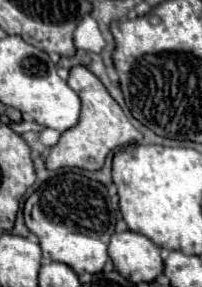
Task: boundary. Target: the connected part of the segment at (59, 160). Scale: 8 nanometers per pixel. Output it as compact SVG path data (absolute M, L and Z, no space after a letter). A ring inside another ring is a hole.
M84 65L70 69L70 87L78 93L82 99L82 113L78 125L64 131L60 141L50 149L46 157L48 169L60 169L60 167L78 167L84 171L98 171L104 165L104 157L114 151L116 147L122 147L126 143L140 143L142 133L134 129L134 125L124 115L122 107L110 97L102 81L90 73Z

